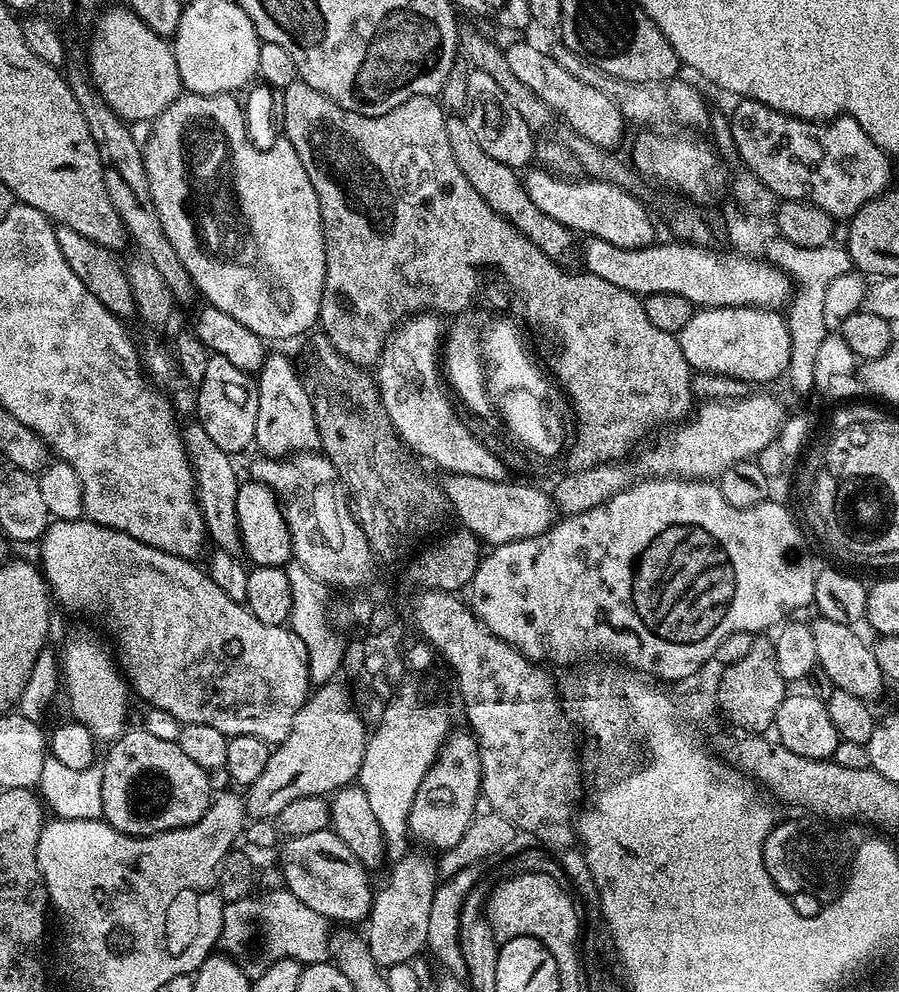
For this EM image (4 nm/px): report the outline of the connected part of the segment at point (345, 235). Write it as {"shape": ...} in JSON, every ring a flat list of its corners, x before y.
{"shape":[[299,78,290,86,283,88,282,96,284,96,282,132,294,146,298,158,302,158,302,167,306,169,306,178,310,178,310,186,314,186,314,194,318,194,318,206,324,227,326,278,324,279,324,297,320,303,318,324,323,335,327,336,330,343,347,360,361,366,379,365,380,355,384,353,384,345,388,343,388,338,393,333,388,328,388,296,392,296,392,292,396,292,396,264,408,264,408,260,412,260,412,256,416,256,416,248,424,248,424,244,436,244,436,252,444,252,444,256,448,256,448,260,452,260,452,256,476,256,476,264,496,264,496,268,500,268,500,272,504,272,504,276,508,276,508,280,512,280,512,292,516,292,516,308,511,313,523,318,528,324,532,330,531,342,540,343,540,352,544,352,544,361,548,360,551,379,556,384,560,383,561,390,572,399,572,412,576,415,574,443,571,445,571,448,573,447,571,465,573,469,593,468,599,464,623,461,627,457,624,455,651,428,659,429,661,426,683,421,693,411,692,378,694,369,686,362,686,354,682,354,679,339,673,333,658,330,658,326,654,326,654,322,650,322,650,318,646,318,646,310,637,293,622,290,614,283,587,272,567,273,562,268,563,265,543,254,542,250,529,242,509,220,503,220,494,210,490,210,490,206,486,206,486,202,478,194,478,190,474,190,474,186,470,186,470,182,466,182,462,170,458,170,458,162,454,162,454,150,450,150,450,138,446,134,448,116,436,96,415,96,394,106,394,110,386,110,386,114,381,116,367,116,358,114,354,110,346,110,330,98,318,94,318,90,306,86]]}

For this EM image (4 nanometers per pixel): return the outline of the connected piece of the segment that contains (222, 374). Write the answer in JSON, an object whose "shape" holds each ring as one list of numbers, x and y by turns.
{"shape":[[209,355,206,362,206,374,195,389,195,419,210,434,214,446,229,454,244,452,253,447,258,426,258,380,253,373,238,370,234,362,225,356]]}

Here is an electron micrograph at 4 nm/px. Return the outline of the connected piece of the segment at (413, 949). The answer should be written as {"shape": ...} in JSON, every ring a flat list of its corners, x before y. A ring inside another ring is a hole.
{"shape":[[404,856,392,868,388,885,372,898,372,910,366,917,368,949,381,970,398,963,415,961,416,952,424,952,429,929,431,902,438,887,437,865,424,856]]}

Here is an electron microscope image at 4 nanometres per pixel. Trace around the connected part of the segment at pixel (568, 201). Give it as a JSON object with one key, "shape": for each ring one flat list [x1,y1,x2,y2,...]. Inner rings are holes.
{"shape":[[547,170,539,171,529,171,527,173,529,176,523,177,524,189,530,194,534,206,538,206,538,210,542,210,542,214,550,214,550,218,554,218,559,224,564,224,573,230,579,230,584,224,585,233,588,236,597,236,614,246,622,246,623,248,647,248,657,239,656,228,652,225,647,210,636,201,637,197,633,193,622,190,613,184,607,184,605,180,589,180,587,178,565,180,559,176,553,176]]}

